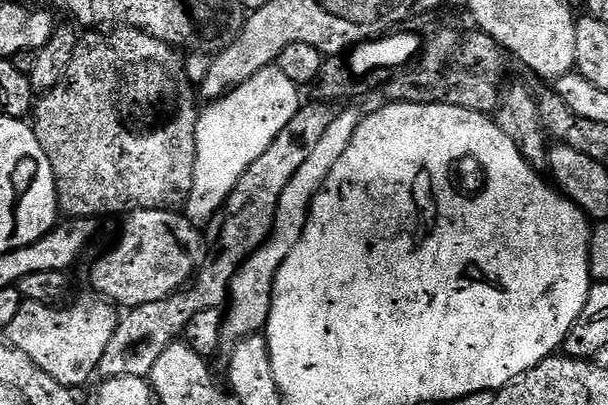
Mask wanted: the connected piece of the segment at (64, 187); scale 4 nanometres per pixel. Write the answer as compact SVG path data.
M120 26L106 33L84 35L87 36L84 39L82 36L81 42L75 48L73 61L69 61L69 69L65 69L65 77L61 77L59 84L46 92L33 108L33 130L41 149L45 149L45 157L49 157L49 165L55 174L55 188L59 194L60 212L67 217L94 219L102 217L101 215L123 217L133 211L148 211L149 209L165 211L182 208L193 189L193 173L197 161L197 121L201 110L196 84L195 87L191 84L191 79L187 76L187 67L183 64L184 56L176 48L161 42L160 39L154 39L144 31L137 31L133 27Z

